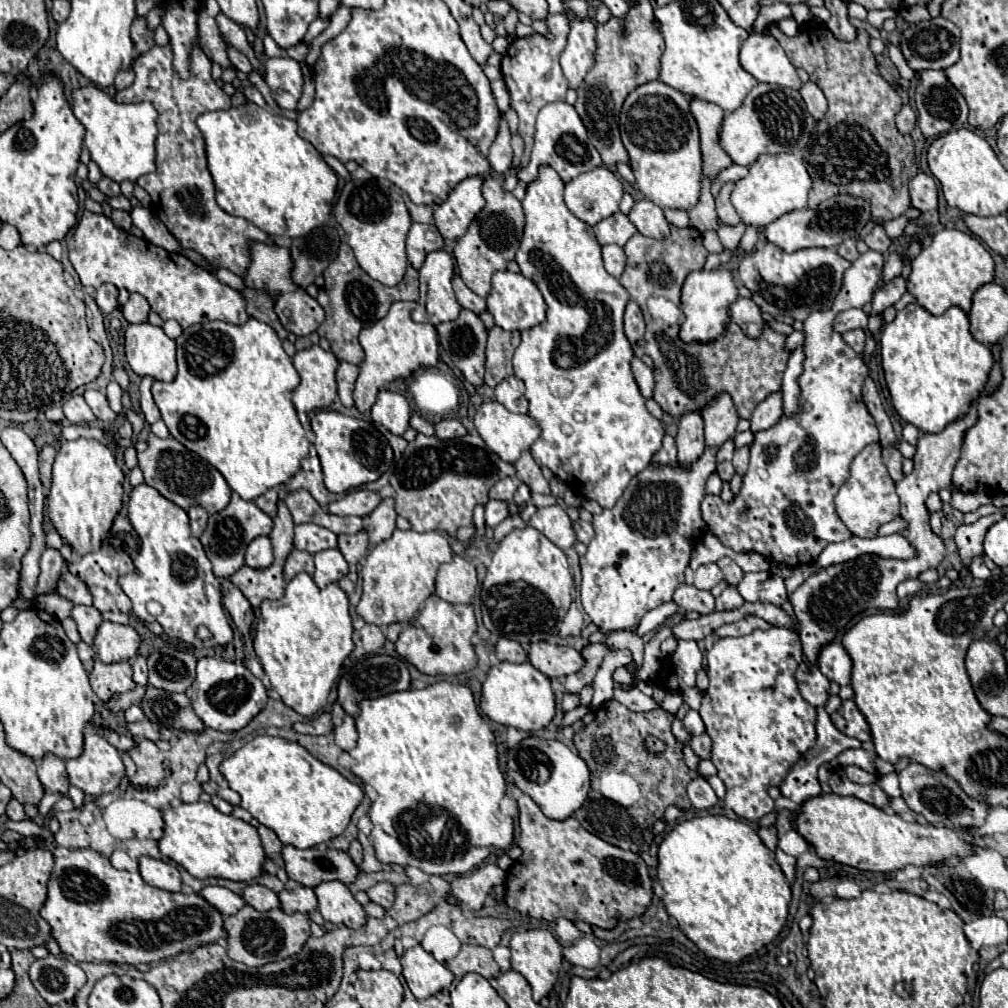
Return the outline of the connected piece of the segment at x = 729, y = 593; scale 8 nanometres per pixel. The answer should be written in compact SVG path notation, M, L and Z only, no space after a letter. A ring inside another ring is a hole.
M727 587L717 599L721 599L721 603L717 603L717 609L719 611L731 611L733 609L733 603L737 603L737 599L739 599L741 595L737 593L737 589L735 587Z

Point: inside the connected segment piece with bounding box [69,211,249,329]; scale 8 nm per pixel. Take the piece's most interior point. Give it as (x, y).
(101, 253)

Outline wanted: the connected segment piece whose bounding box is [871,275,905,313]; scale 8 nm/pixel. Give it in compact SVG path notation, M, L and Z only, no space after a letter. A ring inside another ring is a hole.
M897 275L895 279L887 281L879 291L875 291L873 297L873 309L871 313L883 313L883 309L891 307L895 301L899 301L899 297L905 293L905 279L901 275Z

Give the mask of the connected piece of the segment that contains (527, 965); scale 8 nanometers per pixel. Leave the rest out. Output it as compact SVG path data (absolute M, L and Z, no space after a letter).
M547 929L515 933L511 939L511 969L519 971L533 989L533 999L545 997L557 981L563 947Z

